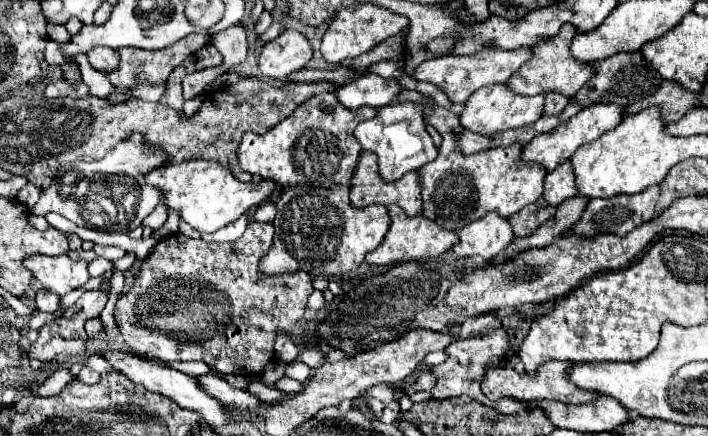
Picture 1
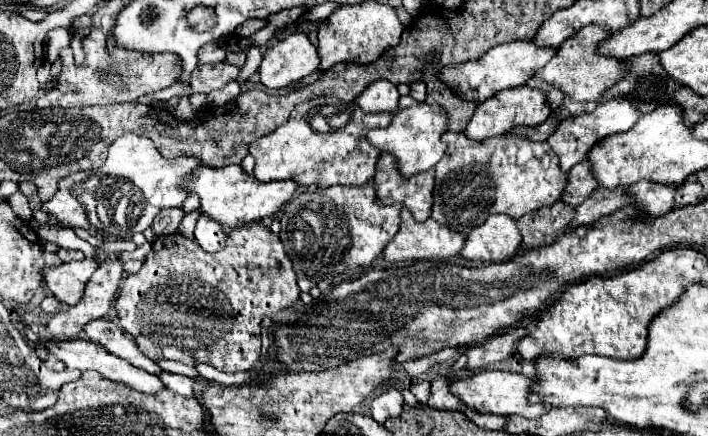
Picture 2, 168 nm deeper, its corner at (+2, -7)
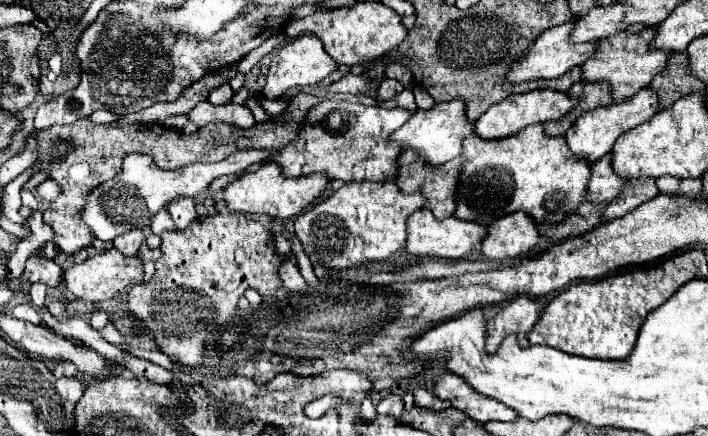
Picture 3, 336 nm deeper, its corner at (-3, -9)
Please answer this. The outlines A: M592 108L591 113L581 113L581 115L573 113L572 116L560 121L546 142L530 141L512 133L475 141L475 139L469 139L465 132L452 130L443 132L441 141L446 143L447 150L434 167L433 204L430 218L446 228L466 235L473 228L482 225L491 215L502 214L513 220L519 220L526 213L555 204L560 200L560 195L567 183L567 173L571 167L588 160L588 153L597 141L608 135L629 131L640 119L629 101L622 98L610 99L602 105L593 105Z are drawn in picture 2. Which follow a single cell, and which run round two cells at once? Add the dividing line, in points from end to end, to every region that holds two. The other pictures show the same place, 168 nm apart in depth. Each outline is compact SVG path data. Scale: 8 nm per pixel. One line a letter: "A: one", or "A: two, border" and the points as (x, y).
A: two, border (547, 141), (557, 158), (558, 166), (566, 174)

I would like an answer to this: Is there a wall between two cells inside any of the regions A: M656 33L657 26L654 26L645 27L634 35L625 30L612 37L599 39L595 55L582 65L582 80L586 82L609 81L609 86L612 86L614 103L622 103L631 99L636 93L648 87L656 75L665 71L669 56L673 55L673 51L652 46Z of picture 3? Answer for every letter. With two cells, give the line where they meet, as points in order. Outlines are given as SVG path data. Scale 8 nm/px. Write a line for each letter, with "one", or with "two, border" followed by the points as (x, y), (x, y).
A: one

